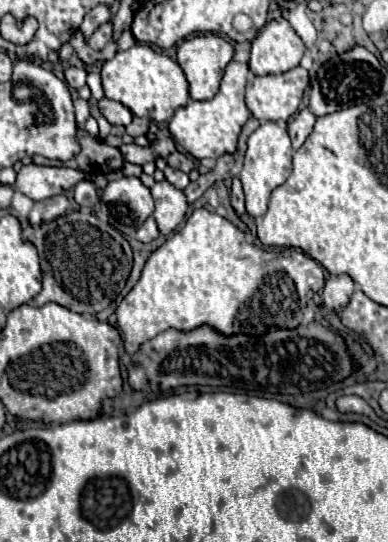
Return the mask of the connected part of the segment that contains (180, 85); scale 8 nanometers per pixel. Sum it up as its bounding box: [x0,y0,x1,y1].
[101,44,189,122]

